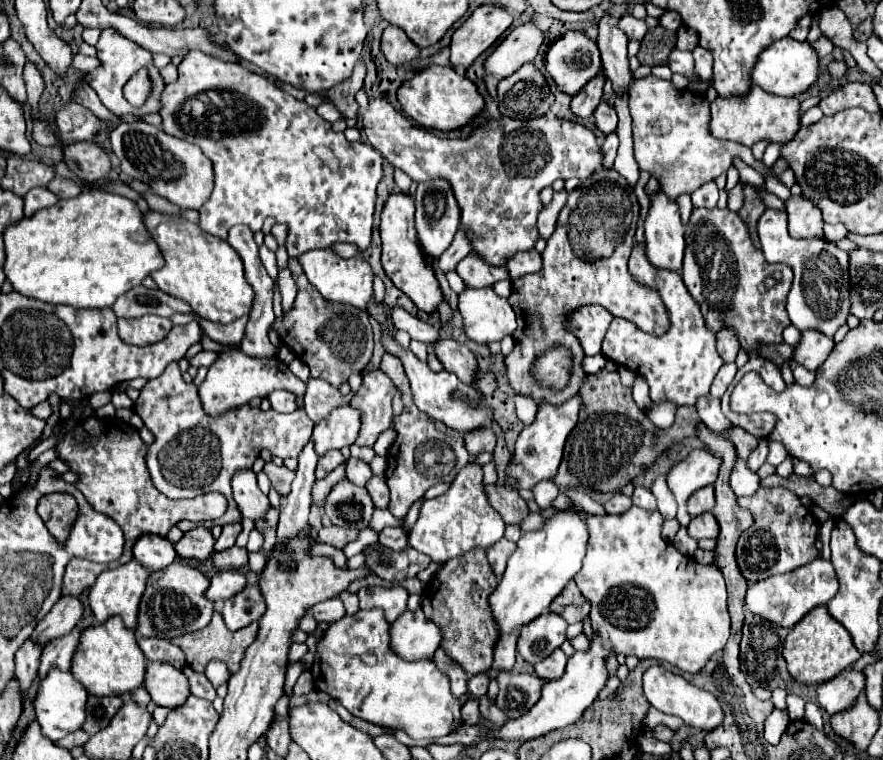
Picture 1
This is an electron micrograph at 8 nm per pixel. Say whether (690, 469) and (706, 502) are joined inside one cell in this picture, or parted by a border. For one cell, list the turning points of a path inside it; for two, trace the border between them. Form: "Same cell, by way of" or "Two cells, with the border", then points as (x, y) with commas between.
Two cells, with the border (692, 518), (687, 507), (687, 501), (690, 500), (691, 495), (695, 491), (707, 487), (707, 485), (714, 485)

